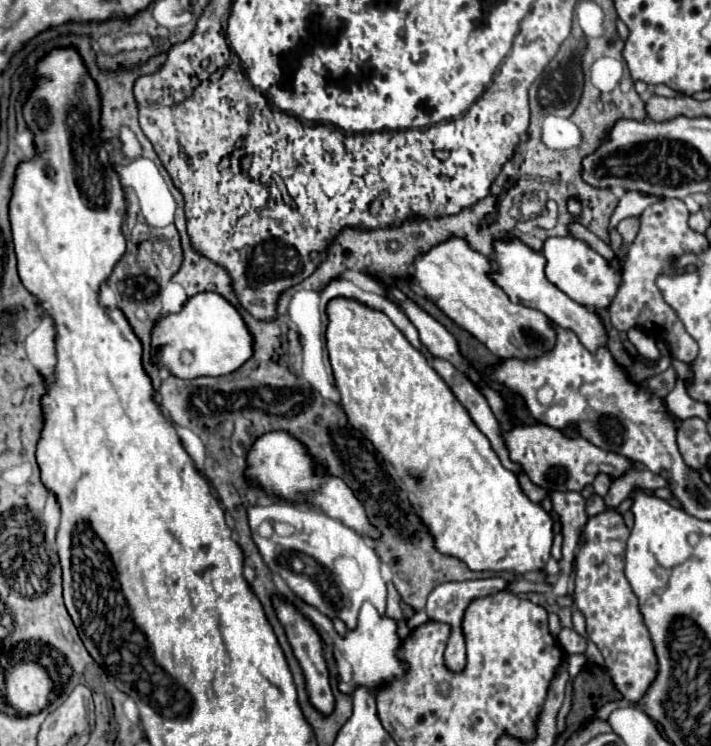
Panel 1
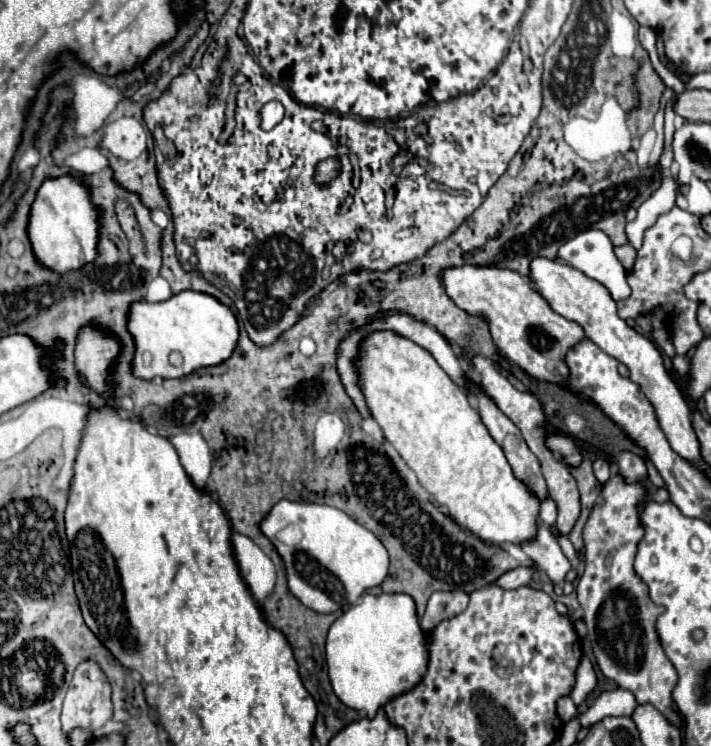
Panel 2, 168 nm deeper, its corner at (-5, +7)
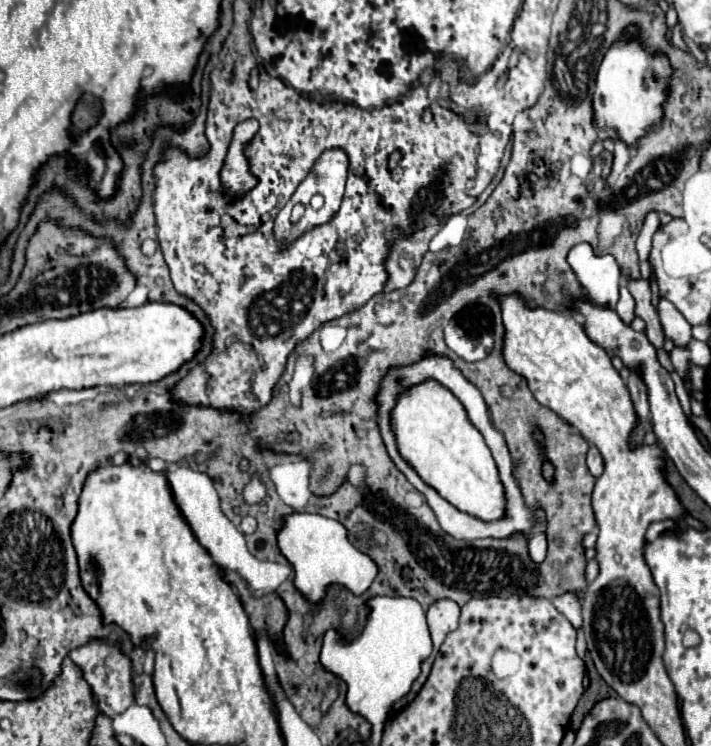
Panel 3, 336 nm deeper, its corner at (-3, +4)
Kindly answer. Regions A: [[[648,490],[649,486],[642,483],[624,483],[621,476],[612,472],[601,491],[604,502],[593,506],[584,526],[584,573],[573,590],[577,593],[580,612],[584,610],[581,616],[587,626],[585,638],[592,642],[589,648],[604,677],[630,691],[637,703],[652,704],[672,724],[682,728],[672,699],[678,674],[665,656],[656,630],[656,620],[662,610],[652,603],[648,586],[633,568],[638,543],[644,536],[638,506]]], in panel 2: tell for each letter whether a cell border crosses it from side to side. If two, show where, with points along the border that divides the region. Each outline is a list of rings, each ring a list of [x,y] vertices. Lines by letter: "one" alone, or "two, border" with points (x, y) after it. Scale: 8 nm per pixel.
A: one

